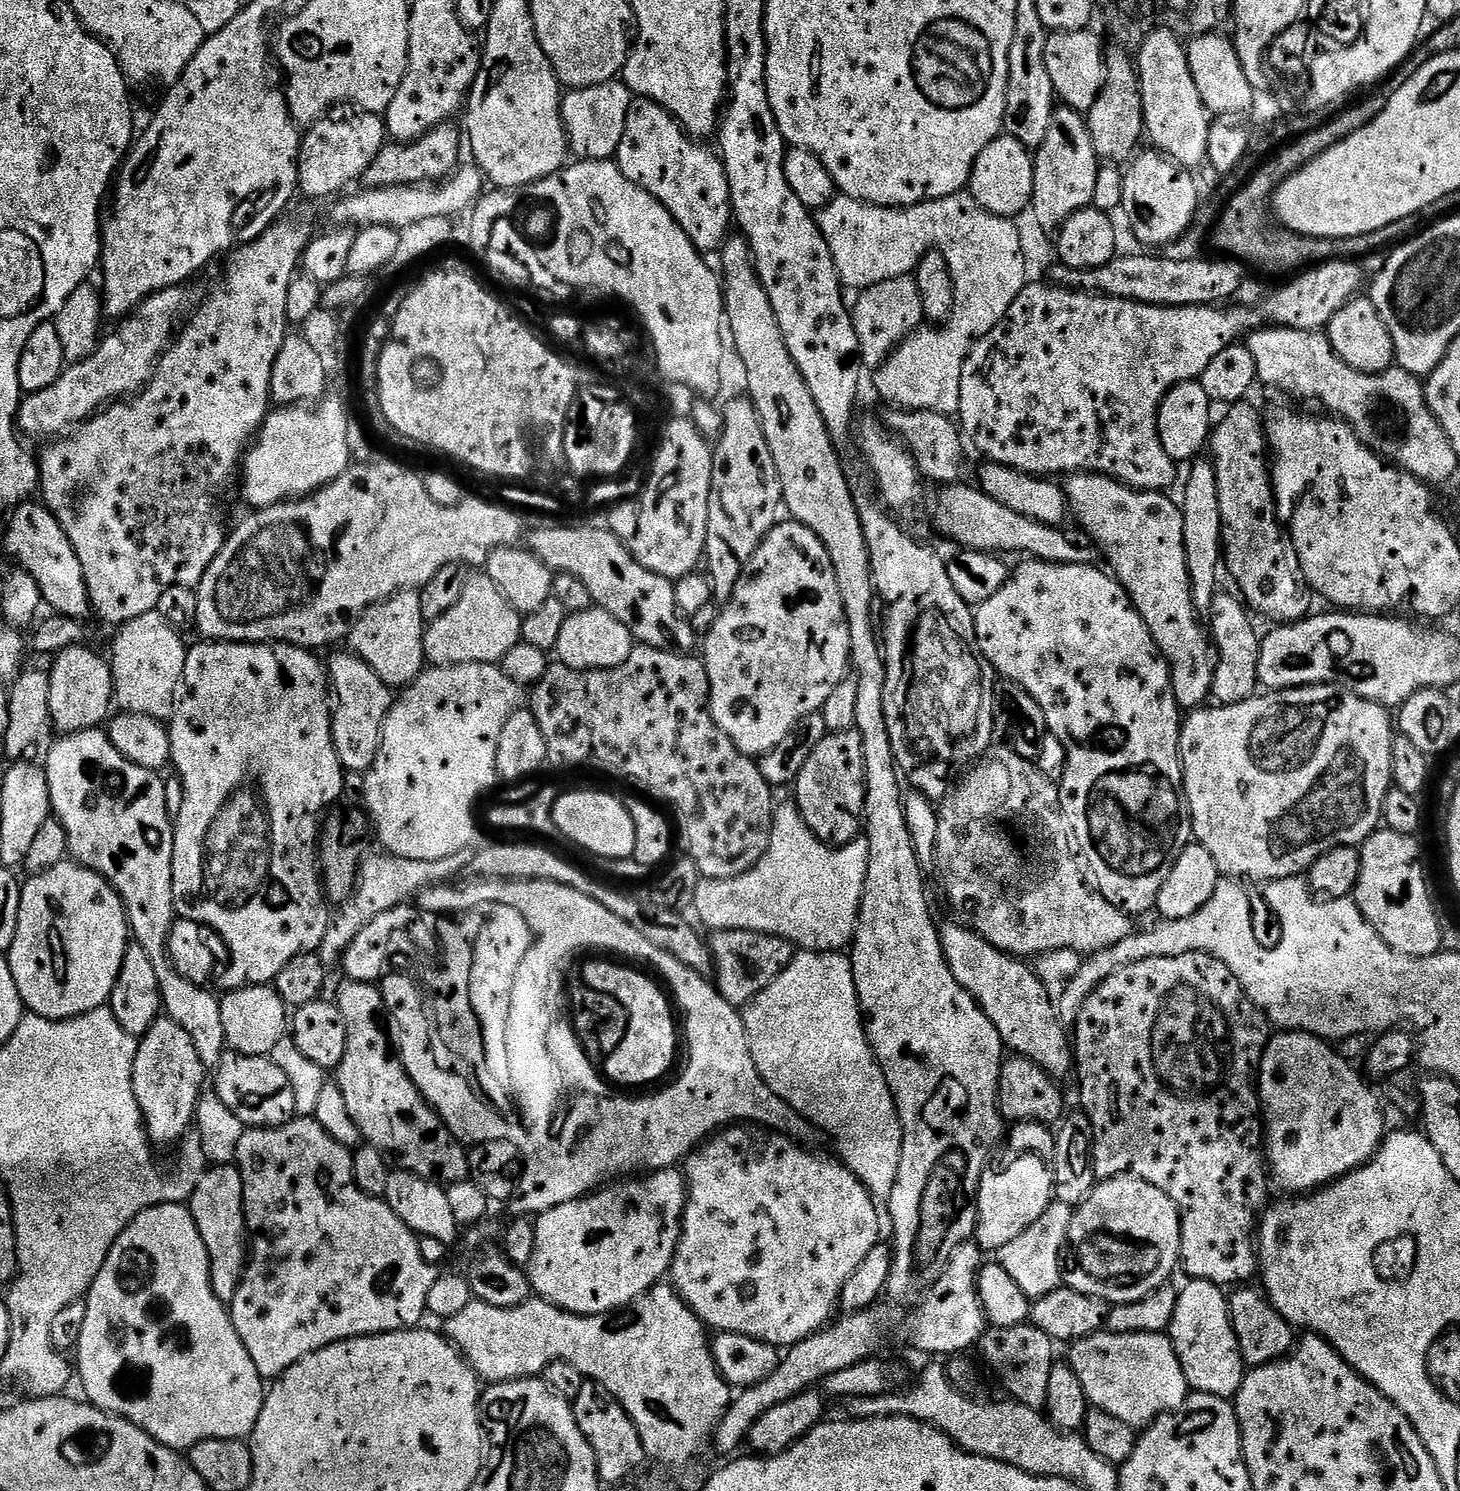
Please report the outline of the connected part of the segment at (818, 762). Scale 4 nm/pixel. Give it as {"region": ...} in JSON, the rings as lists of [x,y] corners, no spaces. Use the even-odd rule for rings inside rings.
{"region":[[[855,728],[845,732],[829,732],[822,742],[818,742],[814,754],[810,754],[810,759],[806,761],[806,766],[802,766],[802,774],[798,774],[794,785],[796,797],[794,803],[800,809],[802,818],[806,826],[819,840],[825,844],[833,846],[843,846],[861,835],[865,827],[864,803],[866,802],[866,758],[862,750],[862,734]]]}

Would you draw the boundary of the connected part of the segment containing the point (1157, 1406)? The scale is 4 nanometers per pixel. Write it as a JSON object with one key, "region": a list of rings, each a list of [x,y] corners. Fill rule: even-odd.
{"region":[[[1101,1330],[1071,1345],[1072,1369],[1082,1382],[1093,1409],[1122,1418],[1131,1428],[1143,1430],[1167,1413],[1183,1409],[1190,1389],[1171,1335],[1158,1332],[1118,1334]]]}

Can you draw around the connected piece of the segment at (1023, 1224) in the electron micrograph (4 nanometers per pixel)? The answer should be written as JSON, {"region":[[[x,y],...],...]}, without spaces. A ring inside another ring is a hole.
{"region":[[[1028,1122],[1023,1125],[1024,1136],[1020,1132],[1011,1133],[1012,1149],[1008,1156],[1012,1160],[1024,1160],[1017,1168],[1000,1168],[996,1173],[985,1175],[980,1185],[978,1203],[980,1205],[980,1219],[982,1223],[977,1227],[974,1237],[975,1243],[981,1249],[999,1250],[1006,1246],[1006,1242],[1014,1242],[1034,1222],[1038,1222],[1048,1208],[1054,1203],[1058,1192],[1058,1176],[1052,1173],[1048,1160],[1042,1153],[1047,1150],[1052,1136],[1043,1124]]]}

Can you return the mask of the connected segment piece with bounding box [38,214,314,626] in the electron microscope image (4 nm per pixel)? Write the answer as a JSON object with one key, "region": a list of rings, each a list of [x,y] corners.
{"region":[[[281,215],[280,219],[273,222],[262,235],[256,237],[255,240],[241,243],[231,253],[232,261],[228,264],[228,273],[225,274],[224,281],[209,294],[205,304],[203,301],[189,315],[170,347],[156,361],[156,369],[139,392],[107,405],[75,430],[45,443],[48,445],[38,452],[40,466],[38,492],[42,497],[42,503],[58,518],[62,530],[66,530],[74,546],[74,554],[78,554],[78,558],[82,561],[82,571],[86,574],[88,600],[92,603],[95,615],[100,615],[108,624],[119,626],[130,618],[138,618],[138,614],[156,611],[162,594],[166,594],[170,586],[181,584],[195,589],[200,579],[208,572],[208,567],[214,562],[214,558],[222,550],[226,539],[224,503],[227,502],[232,487],[235,484],[237,487],[238,477],[242,472],[242,461],[250,445],[255,441],[261,426],[268,419],[272,394],[270,378],[274,370],[274,362],[278,358],[278,350],[282,350],[282,342],[290,335],[290,325],[286,314],[286,294],[290,294],[290,282],[296,279],[304,252],[314,235],[312,224],[306,217],[288,215]]]}

